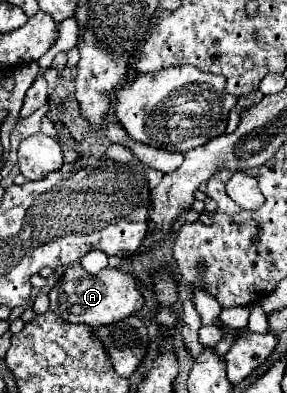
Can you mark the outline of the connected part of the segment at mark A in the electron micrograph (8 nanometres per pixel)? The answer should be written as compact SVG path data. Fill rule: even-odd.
M71 265L57 279L55 287L49 289L51 311L69 323L83 323L91 327L111 325L133 313L143 305L143 295L139 293L135 279L121 269L101 269L99 273L87 273L81 265Z

